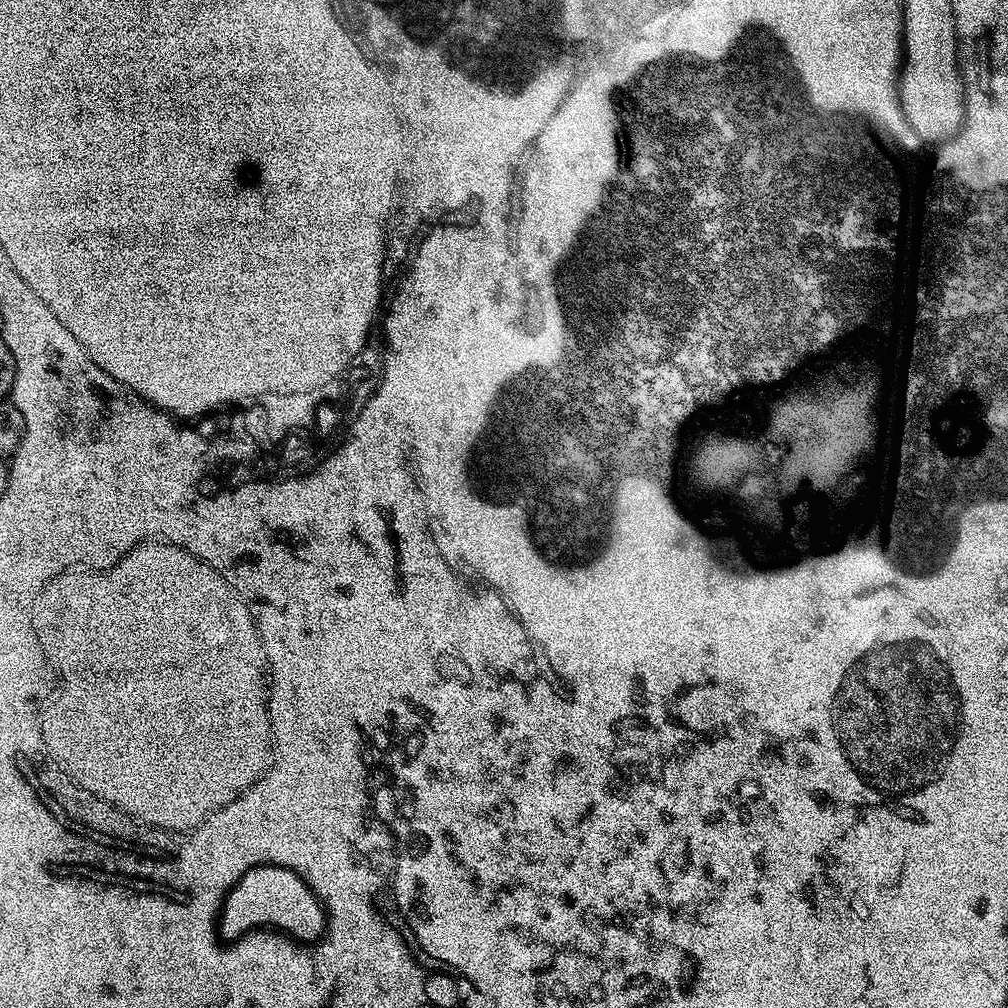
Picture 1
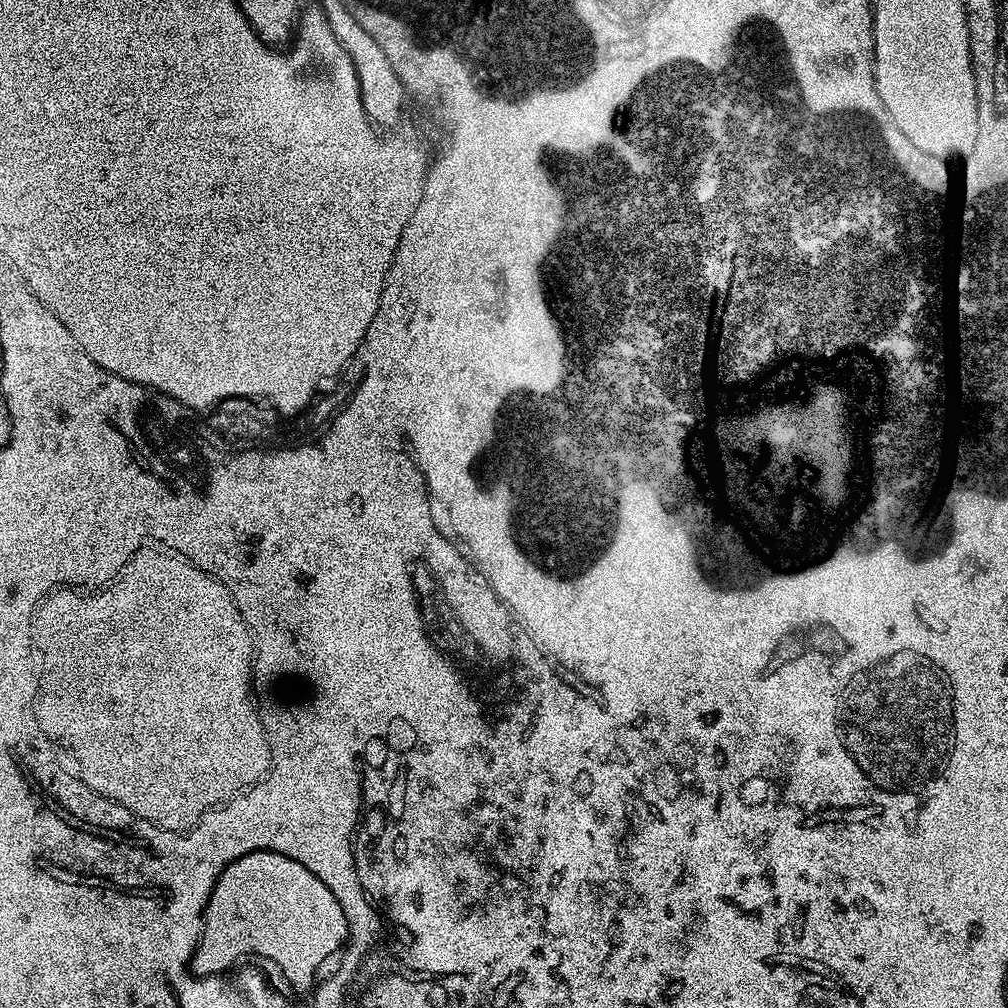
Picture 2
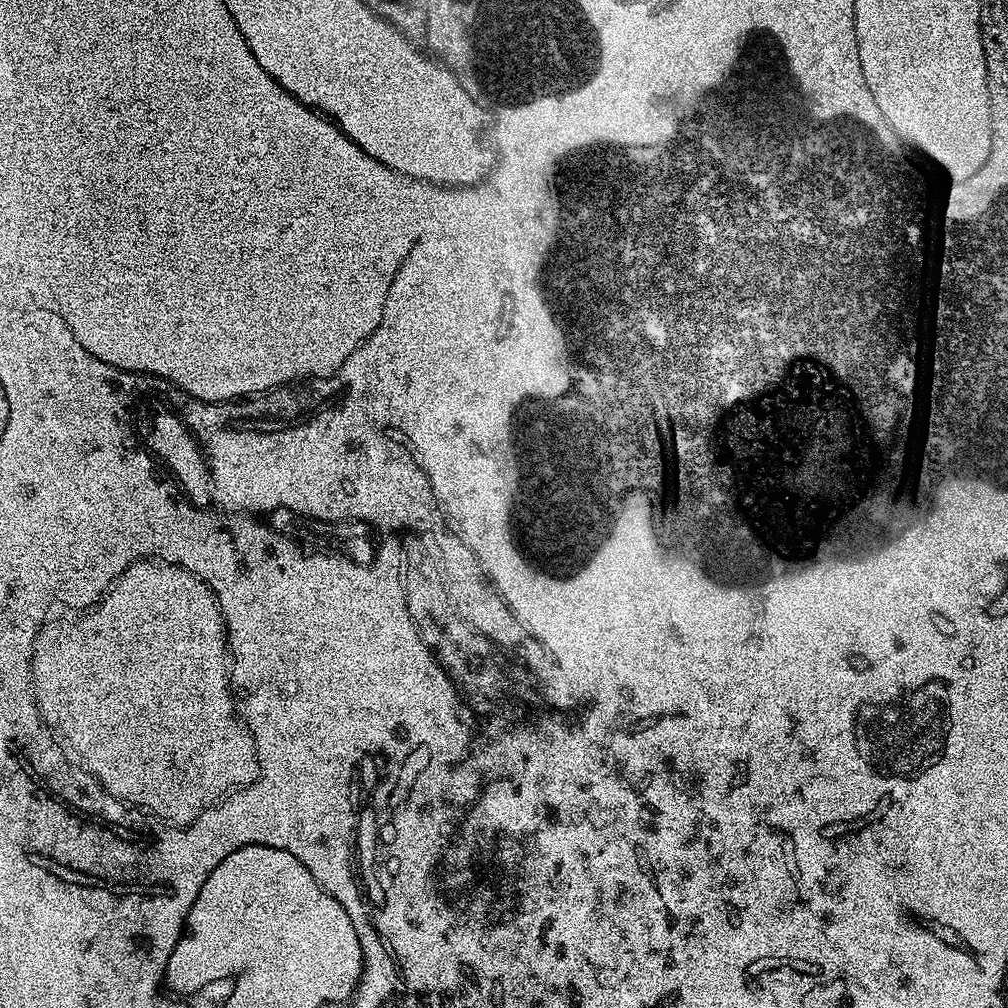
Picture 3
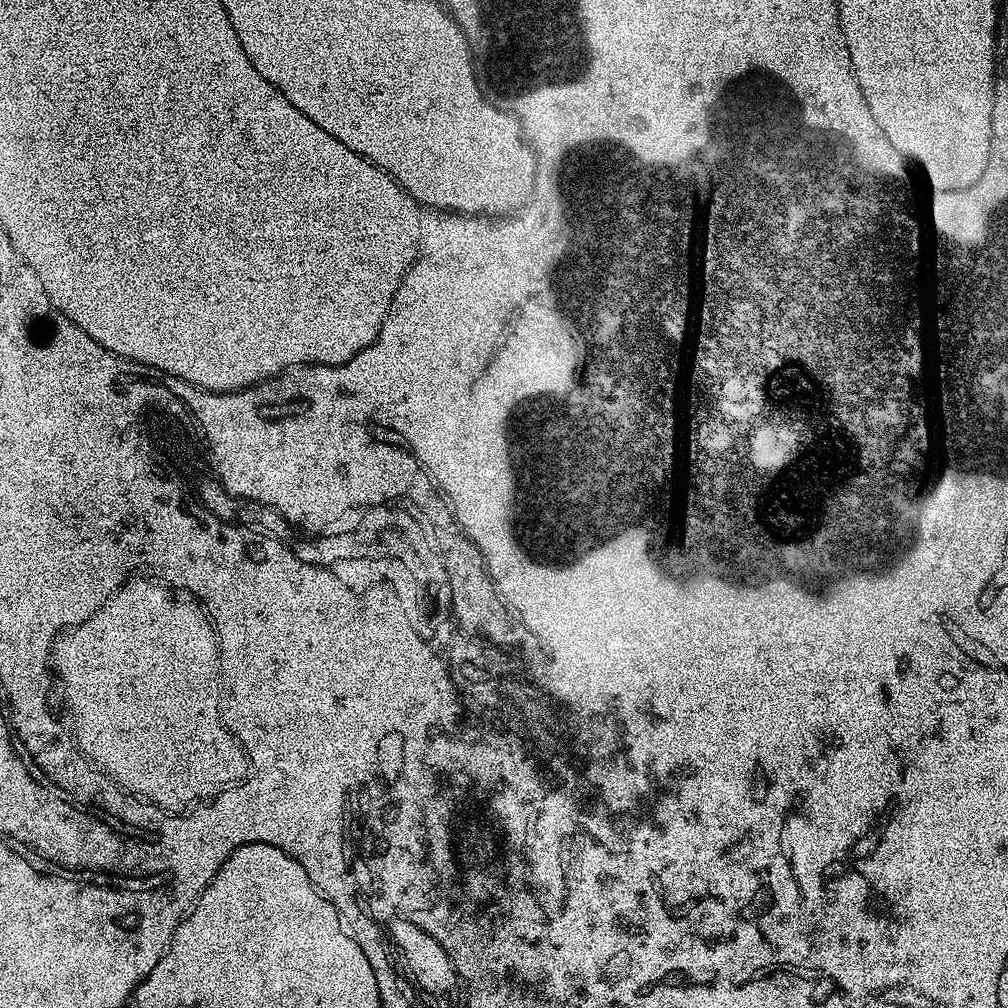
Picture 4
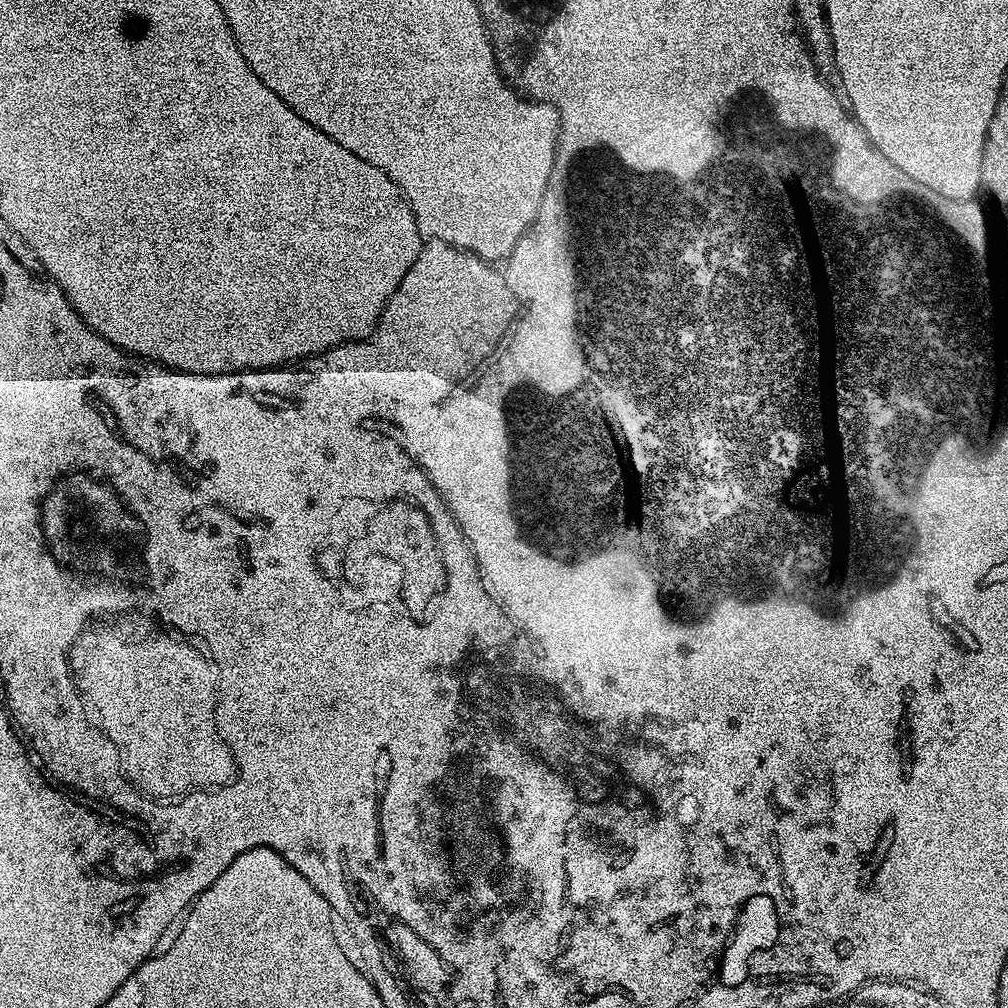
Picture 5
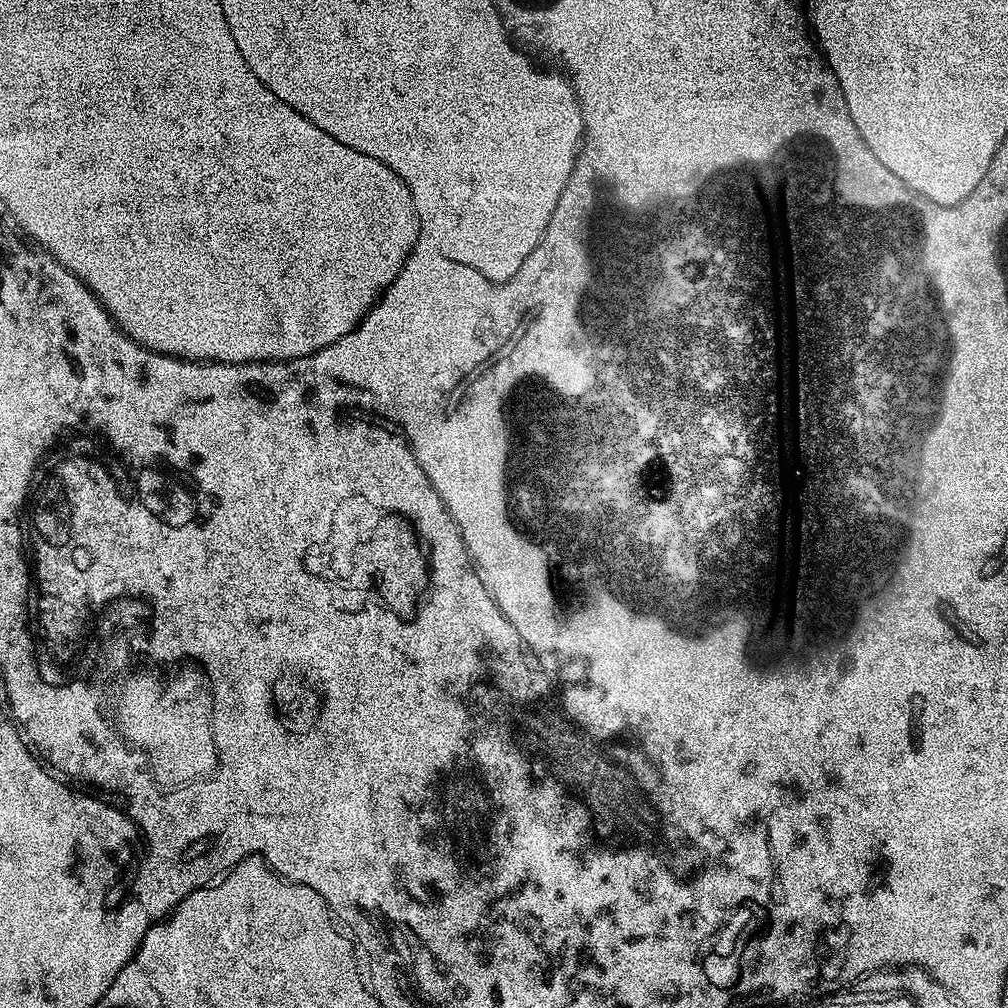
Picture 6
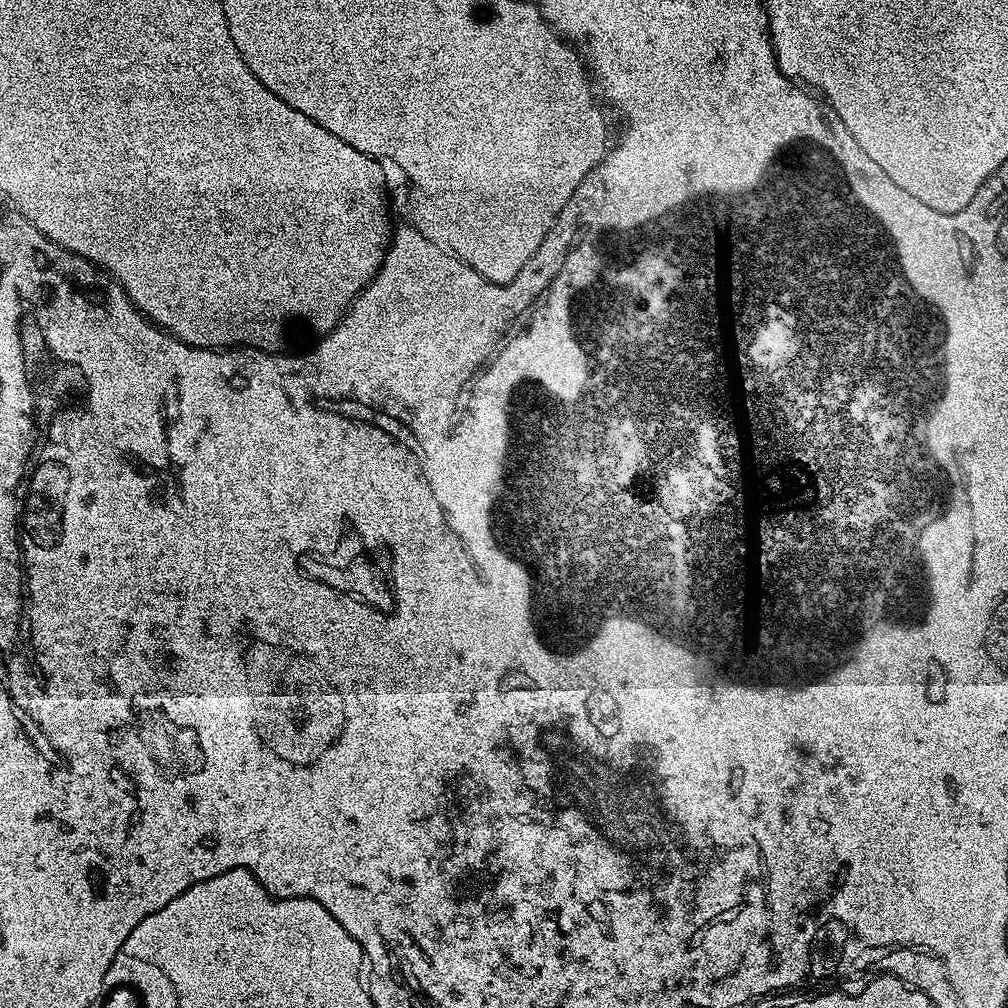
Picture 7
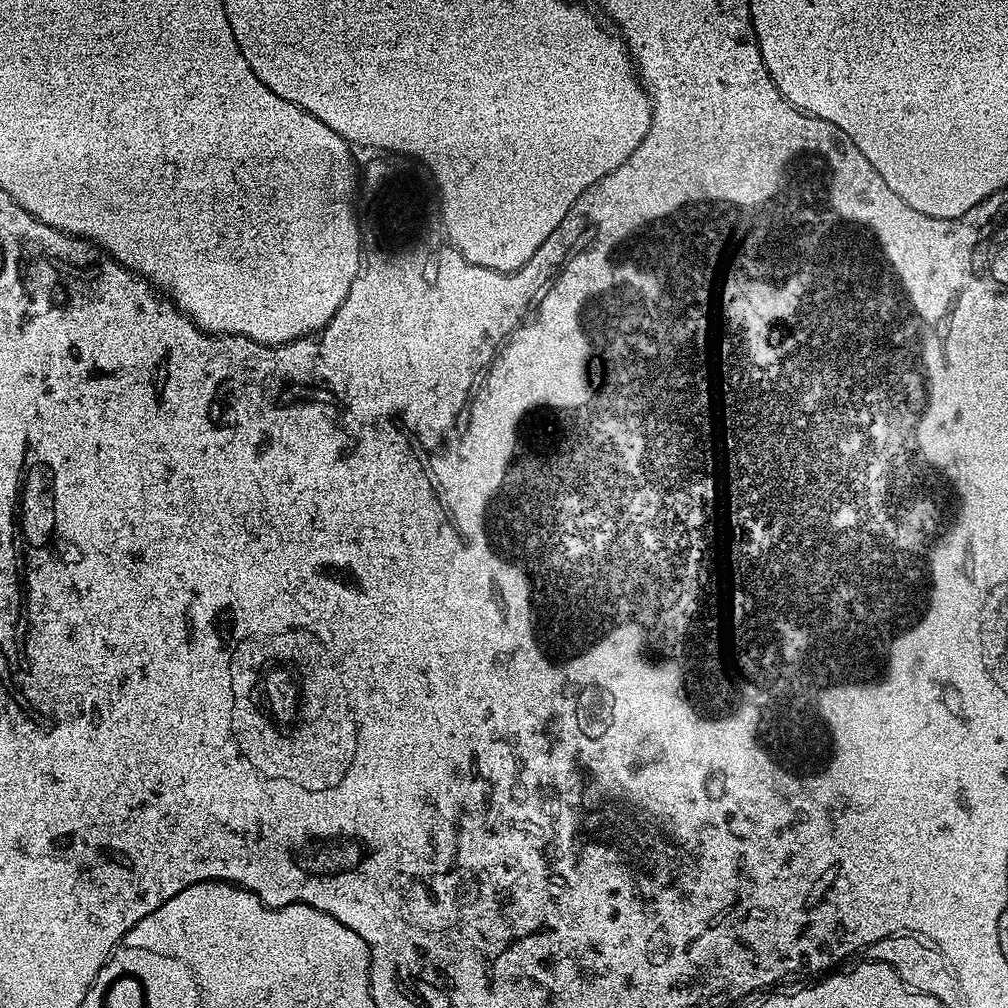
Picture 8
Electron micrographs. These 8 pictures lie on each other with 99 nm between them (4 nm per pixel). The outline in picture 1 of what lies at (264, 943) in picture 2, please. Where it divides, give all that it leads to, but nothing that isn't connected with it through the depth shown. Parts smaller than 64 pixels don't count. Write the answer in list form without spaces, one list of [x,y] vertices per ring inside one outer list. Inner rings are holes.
[[[272,864],[252,868],[228,892],[218,921],[219,935],[225,941],[231,942],[245,932],[265,926],[272,930],[290,930],[291,935],[301,942],[316,942],[323,937],[326,913],[297,872],[291,872],[289,868],[276,868]]]

